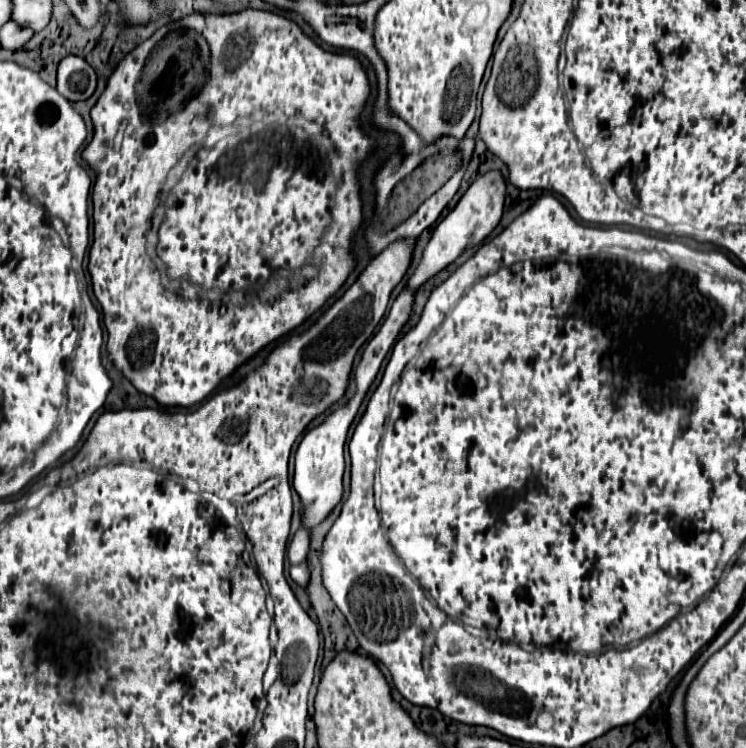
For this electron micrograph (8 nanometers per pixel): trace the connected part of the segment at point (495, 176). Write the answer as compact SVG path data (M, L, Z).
M489 171L477 181L471 183L471 187L463 193L455 209L435 227L419 265L415 267L413 275L407 281L407 287L421 287L427 279L437 275L441 269L445 269L449 263L453 263L467 247L477 247L483 243L483 239L499 225L503 215L503 201L505 201L505 181L499 171Z

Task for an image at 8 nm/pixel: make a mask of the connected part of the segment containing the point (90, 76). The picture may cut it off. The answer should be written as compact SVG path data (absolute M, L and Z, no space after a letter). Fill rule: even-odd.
M71 55L59 63L57 91L71 103L89 99L95 87L97 87L95 69L85 59Z

